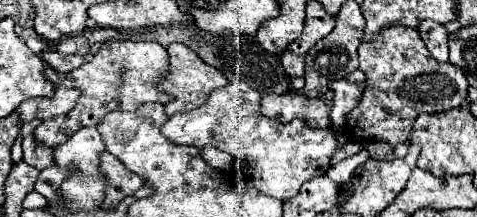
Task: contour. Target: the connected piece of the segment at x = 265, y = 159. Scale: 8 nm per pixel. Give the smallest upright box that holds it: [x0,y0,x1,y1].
[162,81,338,201]

